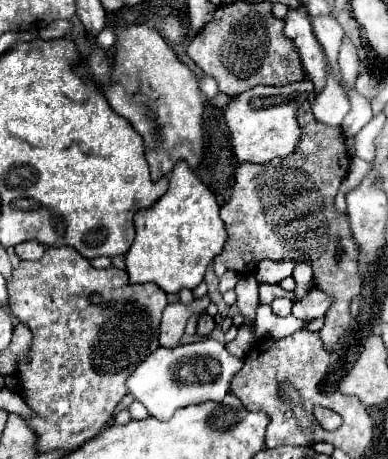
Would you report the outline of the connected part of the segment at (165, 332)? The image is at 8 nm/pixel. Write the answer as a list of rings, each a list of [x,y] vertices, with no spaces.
[[[209,297],[203,299],[195,299],[191,305],[183,305],[183,303],[169,303],[163,311],[163,319],[161,319],[161,333],[159,333],[159,343],[161,347],[177,347],[181,341],[181,335],[185,331],[185,323],[191,315],[203,313],[209,305]]]

